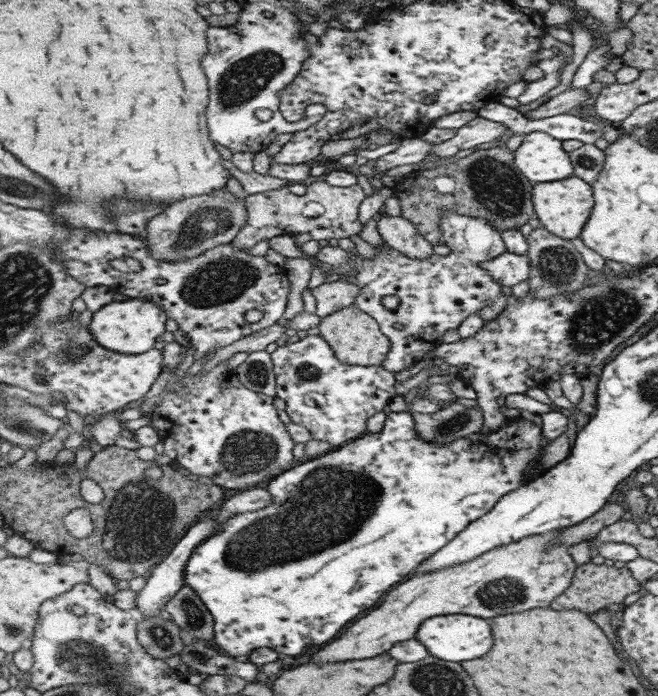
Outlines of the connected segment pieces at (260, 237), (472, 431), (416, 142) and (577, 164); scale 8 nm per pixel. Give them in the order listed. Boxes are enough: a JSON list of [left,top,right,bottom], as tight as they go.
[[233,178,362,250],[413,402,485,444],[374,138,433,173],[570,144,606,185]]

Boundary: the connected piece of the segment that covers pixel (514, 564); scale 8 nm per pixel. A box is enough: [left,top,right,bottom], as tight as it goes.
[315,528,578,662]

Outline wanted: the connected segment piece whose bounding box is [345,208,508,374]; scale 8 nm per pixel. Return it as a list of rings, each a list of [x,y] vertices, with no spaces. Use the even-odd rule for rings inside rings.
[[[449,208],[443,213],[442,232],[445,244],[450,248],[448,255],[433,254],[427,260],[407,258],[385,241],[383,241],[383,246],[375,247],[375,257],[371,260],[359,258],[356,250],[347,251],[349,260],[345,264],[350,264],[357,270],[351,280],[362,289],[362,294],[355,301],[355,306],[377,319],[380,329],[392,340],[393,348],[383,367],[395,374],[403,372],[423,360],[425,354],[436,350],[439,345],[443,344],[443,336],[447,330],[457,330],[471,314],[476,317],[477,312],[491,306],[491,302],[495,302],[502,294],[503,284],[493,280],[493,274],[486,267],[490,260],[496,259],[508,250],[500,230],[480,217],[467,217],[459,214],[457,208]],[[385,296],[396,296],[399,299],[397,309],[387,310],[383,306]]]

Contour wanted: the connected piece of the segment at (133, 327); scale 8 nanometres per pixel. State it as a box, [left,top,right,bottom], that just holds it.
[88,298,168,354]

